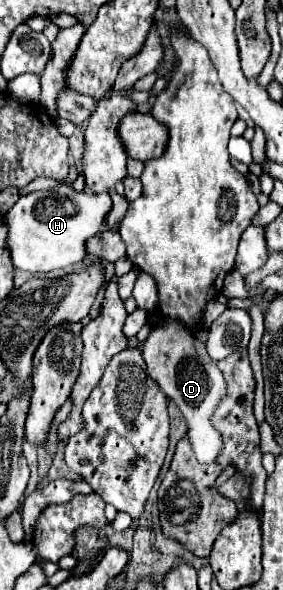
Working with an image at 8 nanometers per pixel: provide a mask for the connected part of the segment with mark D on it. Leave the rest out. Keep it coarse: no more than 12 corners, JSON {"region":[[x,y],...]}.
{"region":[[179,323],[143,345],[149,377],[187,421],[199,463],[215,463],[223,437],[213,413],[227,383]]}

